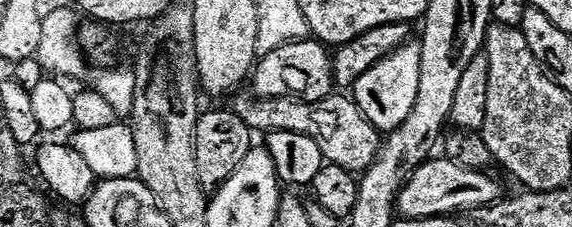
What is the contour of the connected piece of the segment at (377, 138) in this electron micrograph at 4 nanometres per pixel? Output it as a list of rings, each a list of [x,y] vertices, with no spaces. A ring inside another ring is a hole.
[[[332,94],[317,103],[309,103],[304,98],[257,98],[247,112],[247,119],[257,130],[265,128],[269,132],[294,132],[315,136],[330,165],[337,165],[339,169],[353,174],[361,174],[372,167],[377,159],[383,145],[383,136],[363,115],[357,101],[345,96]]]

